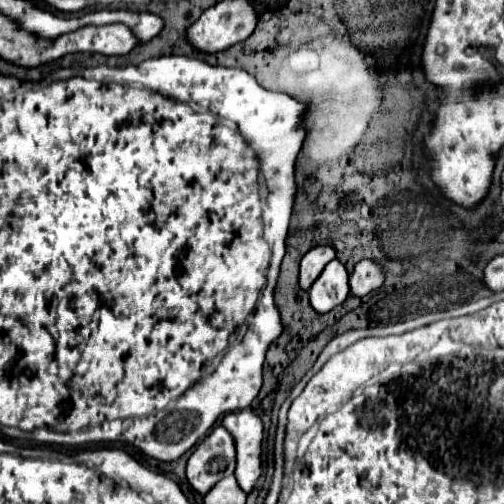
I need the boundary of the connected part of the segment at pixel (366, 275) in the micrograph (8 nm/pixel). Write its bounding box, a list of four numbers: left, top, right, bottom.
[349,260,383,296]

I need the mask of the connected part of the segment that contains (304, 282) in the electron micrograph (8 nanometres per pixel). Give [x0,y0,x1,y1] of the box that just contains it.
[299,246,335,290]

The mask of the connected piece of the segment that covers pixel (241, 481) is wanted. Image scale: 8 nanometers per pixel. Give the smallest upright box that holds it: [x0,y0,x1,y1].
[221,410,263,492]

